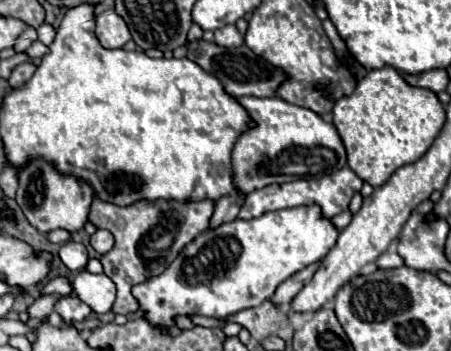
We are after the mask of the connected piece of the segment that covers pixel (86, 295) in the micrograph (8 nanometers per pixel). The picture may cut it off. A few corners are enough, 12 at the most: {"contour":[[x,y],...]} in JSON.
{"contour":[[82,270],[74,290],[96,314],[116,302],[116,286],[106,274]]}

